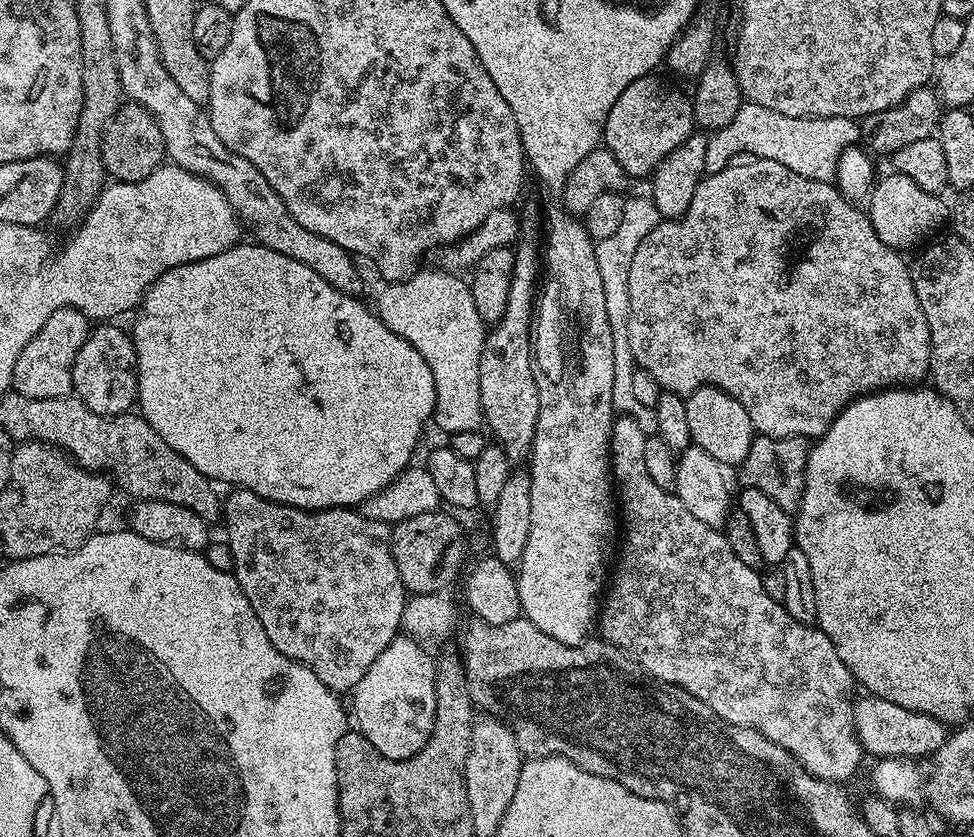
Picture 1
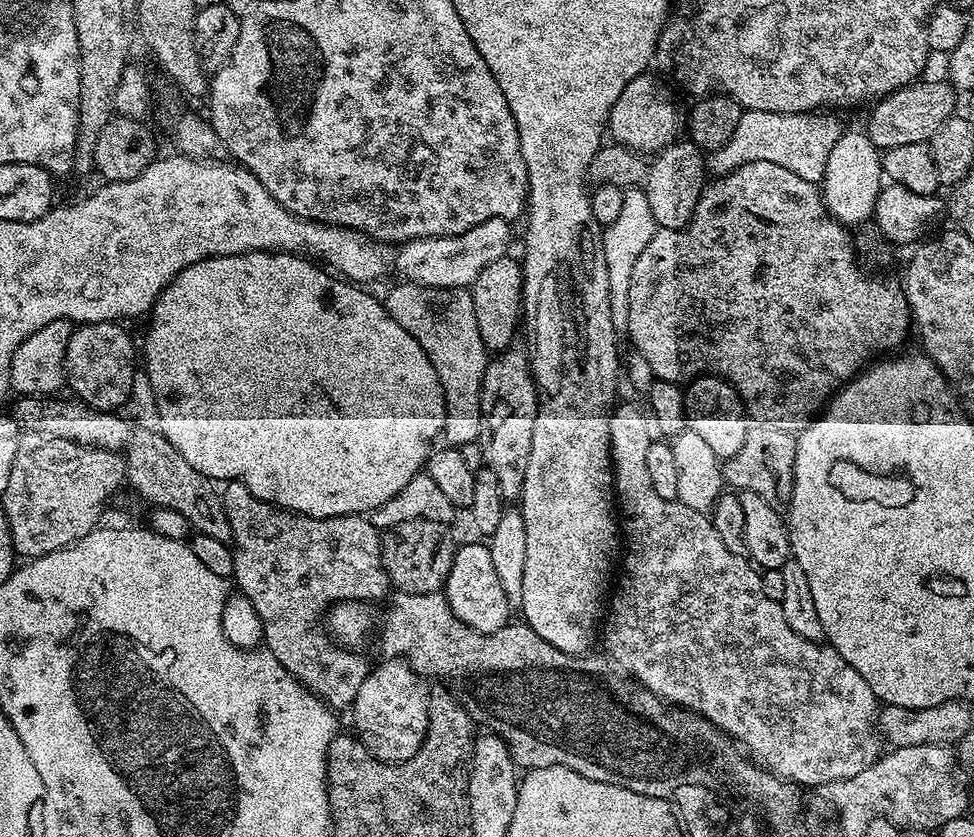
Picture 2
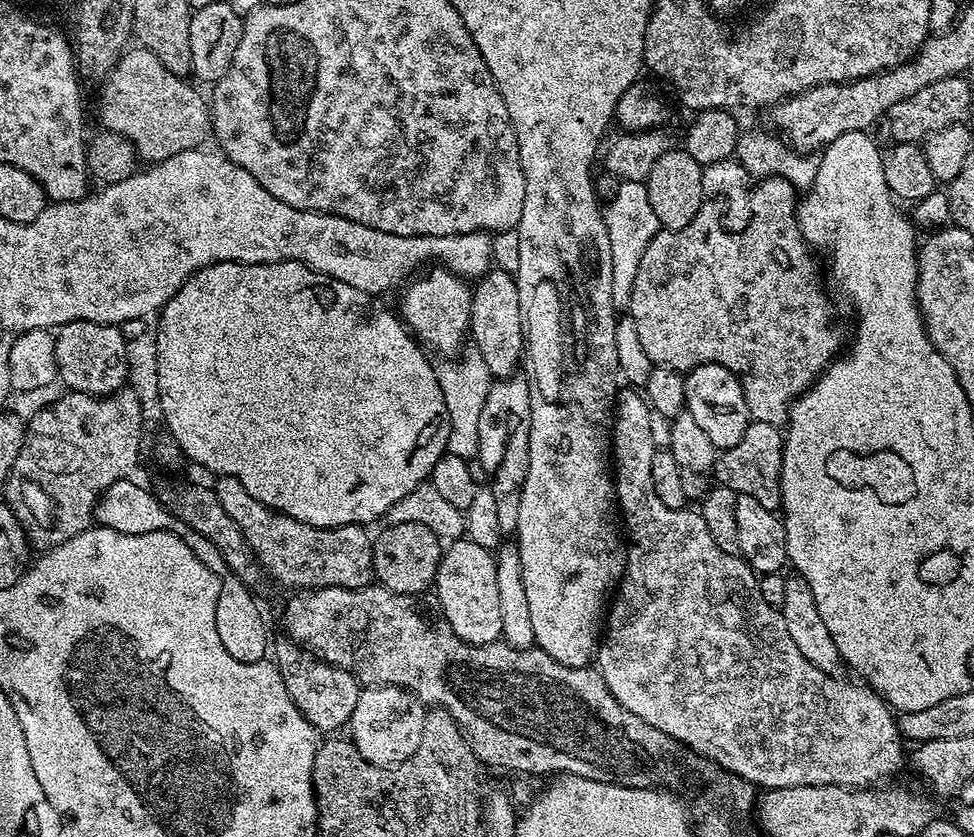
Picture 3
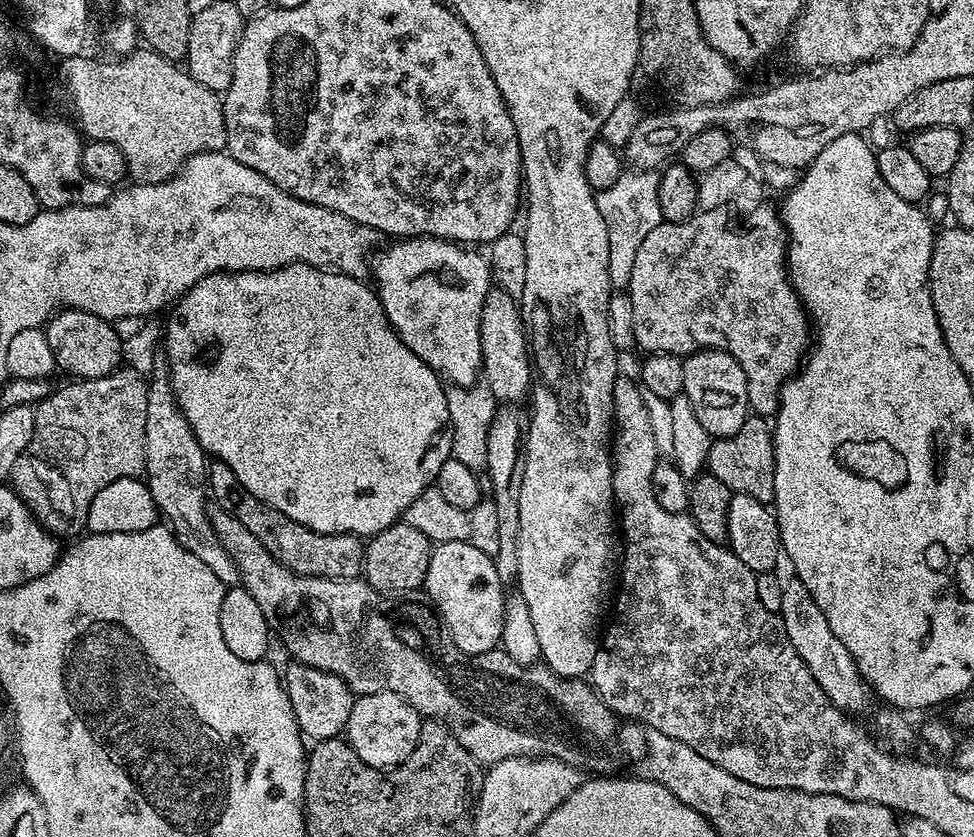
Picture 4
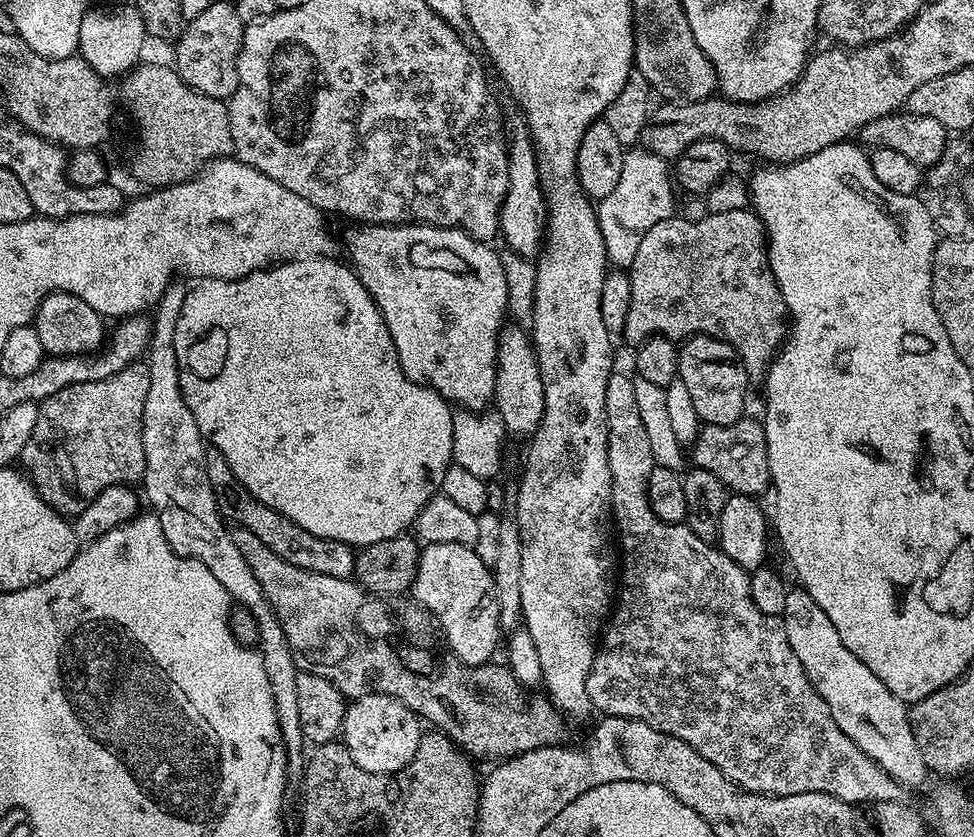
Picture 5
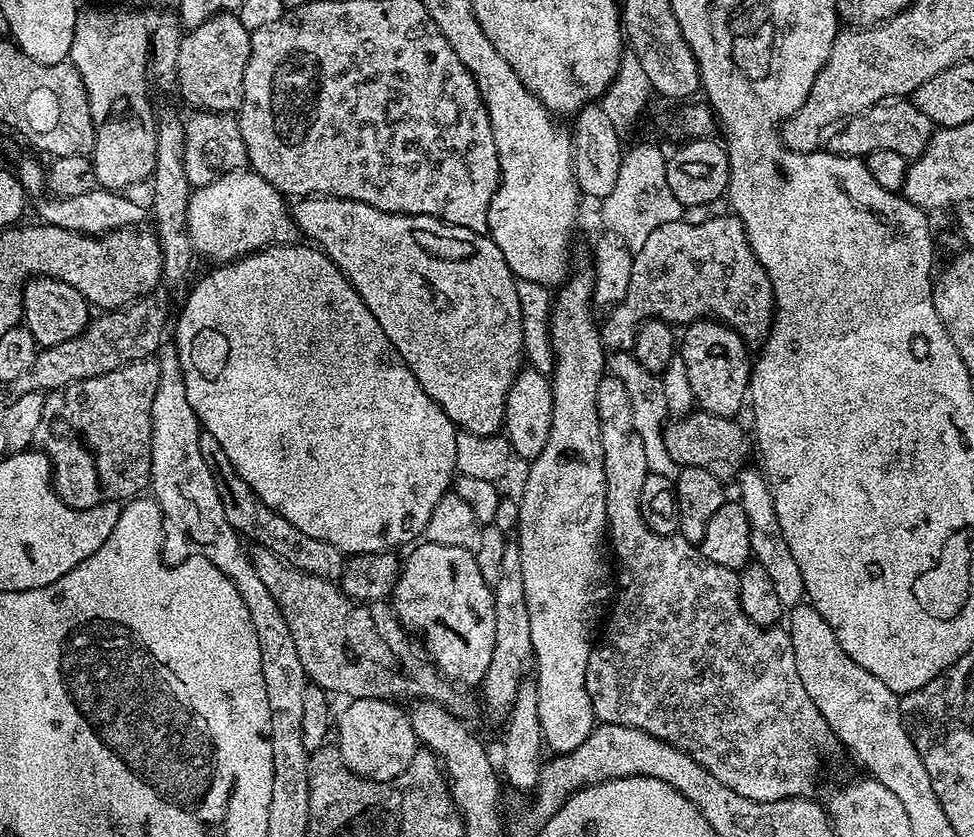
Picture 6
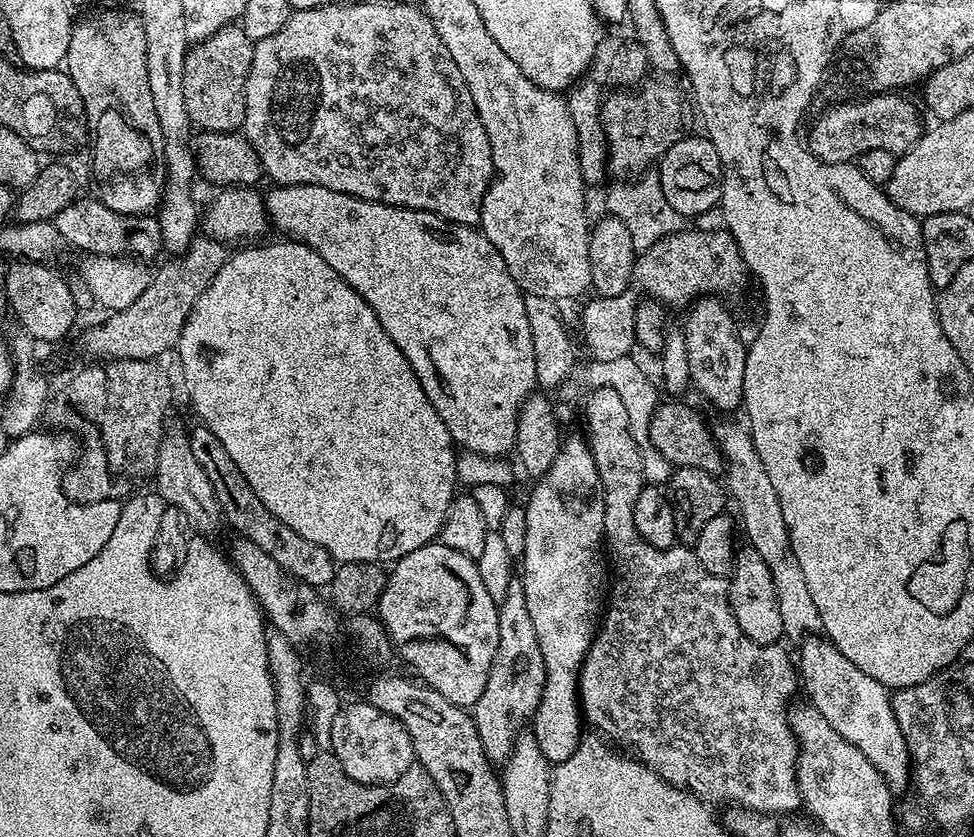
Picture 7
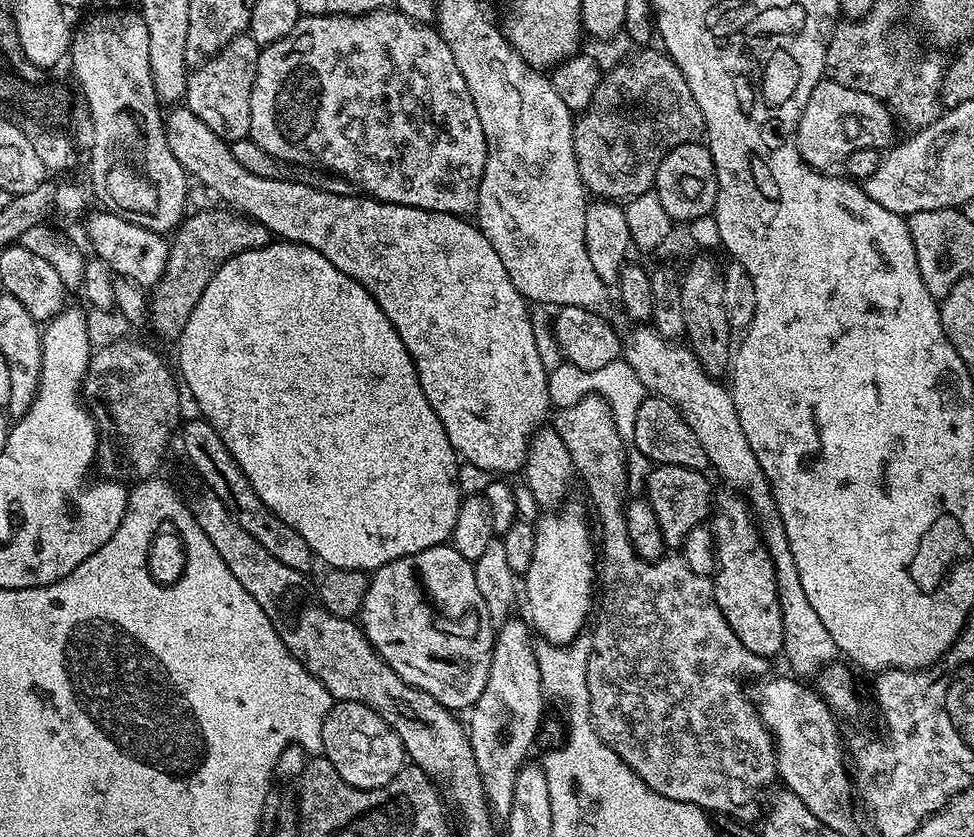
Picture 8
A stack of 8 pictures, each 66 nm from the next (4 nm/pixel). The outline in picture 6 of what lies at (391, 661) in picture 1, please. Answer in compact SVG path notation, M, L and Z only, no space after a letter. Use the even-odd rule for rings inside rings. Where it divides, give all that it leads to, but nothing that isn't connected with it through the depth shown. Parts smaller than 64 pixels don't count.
M374 698L345 703L344 713L341 716L339 713L334 728L334 744L354 774L364 776L367 780L393 780L402 774L402 770L406 770L406 766L410 766L418 751L418 741L408 712L396 704L399 703L391 699Z

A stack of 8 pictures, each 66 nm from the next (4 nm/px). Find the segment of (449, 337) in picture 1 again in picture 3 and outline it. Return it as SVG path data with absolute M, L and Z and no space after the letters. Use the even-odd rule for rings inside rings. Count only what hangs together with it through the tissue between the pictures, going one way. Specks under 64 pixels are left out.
M474 350L465 351L459 358L444 358L441 361L441 364L435 365L435 370L438 382L442 386L442 394L446 398L446 414L450 414L448 451L469 461L480 451L478 422L482 419L482 408L486 406L486 396L490 394L494 377L490 374L486 362L482 362L482 354Z

